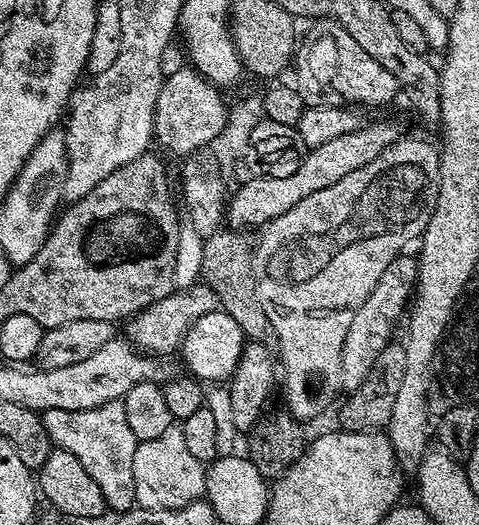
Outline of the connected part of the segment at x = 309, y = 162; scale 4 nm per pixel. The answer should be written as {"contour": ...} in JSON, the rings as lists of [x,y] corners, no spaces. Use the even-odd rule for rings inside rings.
{"contour":[[[375,120],[372,124],[364,123],[349,134],[341,134],[322,146],[310,149],[304,154],[301,166],[297,166],[297,170],[293,170],[293,174],[285,178],[250,178],[251,180],[245,181],[235,193],[230,193],[226,201],[226,223],[235,230],[252,230],[251,228],[265,226],[270,220],[281,218],[285,210],[293,210],[293,206],[297,206],[297,202],[302,202],[304,198],[309,198],[309,194],[317,194],[317,190],[326,190],[329,186],[341,182],[345,174],[353,174],[353,170],[369,166],[373,158],[381,155],[391,144],[396,144],[400,138],[401,132],[393,121]]]}

